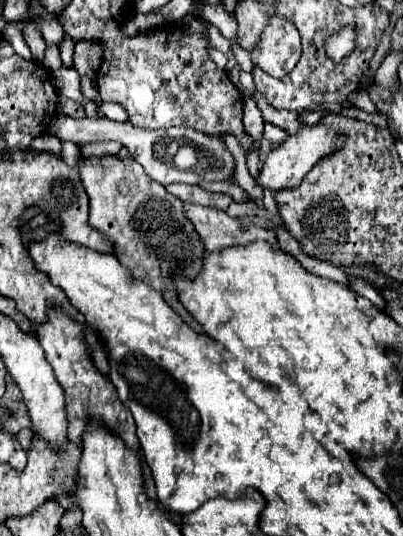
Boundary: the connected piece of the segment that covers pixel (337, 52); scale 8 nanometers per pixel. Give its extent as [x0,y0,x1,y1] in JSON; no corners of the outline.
[325,26,357,64]

